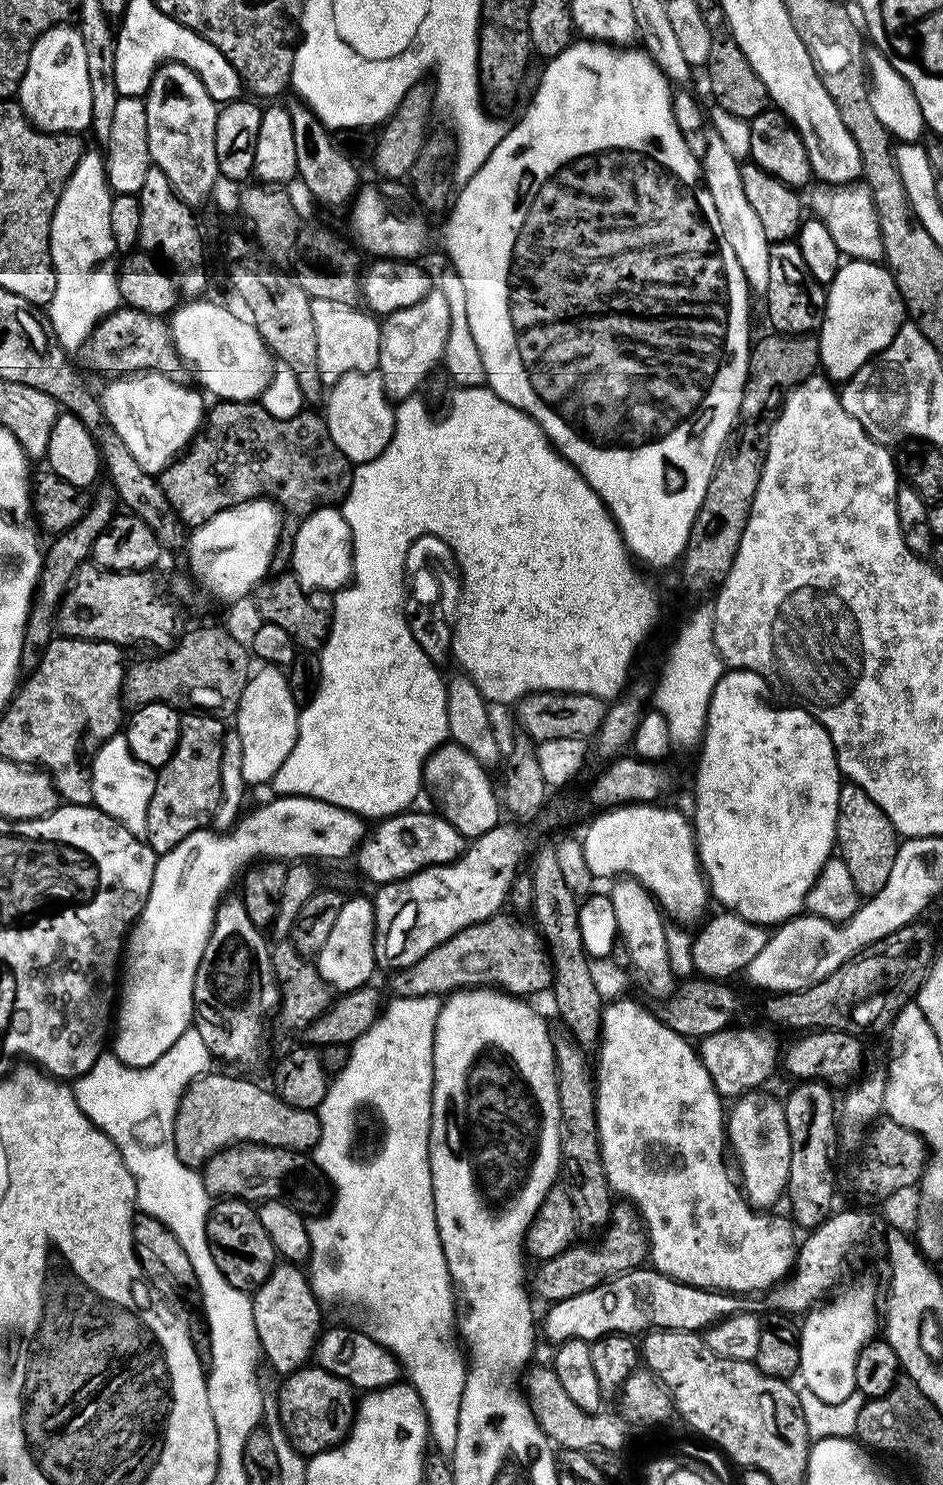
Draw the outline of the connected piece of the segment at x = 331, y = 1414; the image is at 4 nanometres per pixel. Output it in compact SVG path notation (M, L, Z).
M305 1366L279 1381L280 1392L275 1393L281 1425L289 1442L305 1458L335 1448L348 1437L348 1430L356 1419L357 1401L352 1401L350 1385L340 1377L317 1366Z

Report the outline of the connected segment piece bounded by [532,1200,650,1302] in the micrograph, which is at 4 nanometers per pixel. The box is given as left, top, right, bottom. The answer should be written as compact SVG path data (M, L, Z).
M620 1200L613 1205L611 1218L601 1235L603 1236L597 1245L580 1242L562 1254L543 1261L537 1267L539 1270L534 1282L532 1281L535 1295L548 1300L547 1302L565 1300L573 1297L574 1294L592 1289L605 1279L611 1279L630 1269L643 1267L649 1259L647 1228L644 1226L640 1212L629 1201Z

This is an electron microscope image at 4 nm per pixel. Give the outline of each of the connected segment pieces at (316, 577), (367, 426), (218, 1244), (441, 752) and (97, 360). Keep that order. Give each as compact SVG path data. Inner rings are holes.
M339 507L319 508L295 529L292 540L291 571L298 583L309 590L331 593L339 590L353 577L352 536Z
M379 371L351 372L338 378L338 382L331 385L327 400L322 415L328 424L330 438L334 438L334 446L338 446L353 465L370 463L386 448L395 428L394 404L384 392Z
M217 1199L211 1205L205 1226L210 1254L214 1258L214 1266L222 1270L222 1278L238 1290L255 1293L278 1263L276 1247L274 1242L270 1242L270 1234L266 1234L256 1208L247 1200Z
M455 742L441 744L424 764L423 781L427 787L432 787L441 803L439 813L468 840L484 835L500 822L500 800L497 793L495 796L486 772L485 765L480 764L472 754Z
M121 306L109 316L103 316L96 323L96 329L89 334L82 349L82 357L96 372L105 372L108 378L123 378L133 374L172 374L175 373L178 357L172 344L172 333L161 317L151 316L127 306Z

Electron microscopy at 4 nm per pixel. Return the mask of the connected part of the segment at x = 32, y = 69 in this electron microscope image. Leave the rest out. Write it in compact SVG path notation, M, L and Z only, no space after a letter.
M61 26L46 30L34 42L28 55L26 74L20 83L18 103L25 116L42 132L75 132L84 134L92 127L90 110L90 77L86 71L86 46L79 27Z

